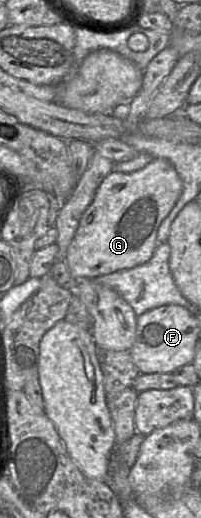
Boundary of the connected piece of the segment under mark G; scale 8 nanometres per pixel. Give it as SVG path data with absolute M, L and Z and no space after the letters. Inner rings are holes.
M163 158L152 159L140 170L122 173L111 171L96 190L90 205L83 212L65 259L72 279L96 278L147 262L157 246L157 230L170 213L182 192L182 181L173 165Z

